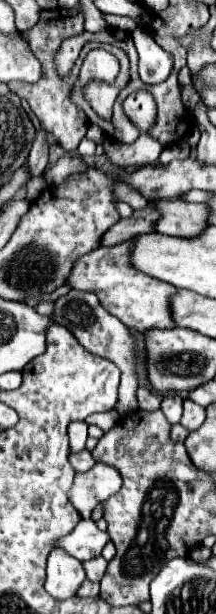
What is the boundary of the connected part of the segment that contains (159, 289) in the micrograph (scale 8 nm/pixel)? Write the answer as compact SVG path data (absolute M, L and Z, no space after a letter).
M131 241L121 243L117 247L99 247L89 251L87 255L79 257L73 263L71 275L67 277L67 285L71 289L79 289L79 291L91 291L99 297L101 305L115 317L119 317L127 327L145 333L147 329L167 329L167 327L175 327L173 319L171 319L171 311L169 311L169 303L173 293L177 291L173 285L163 283L155 277L149 277L137 269L131 267L129 263L129 249L131 249Z

